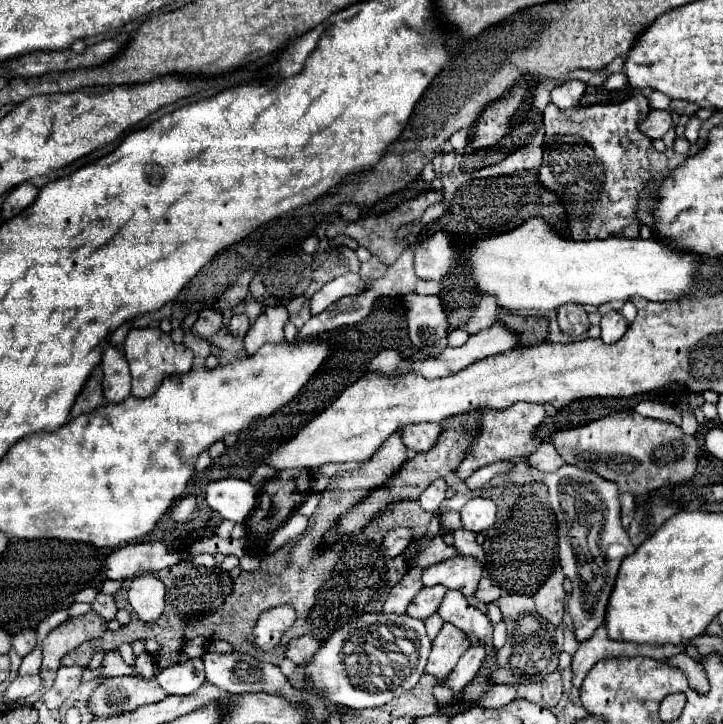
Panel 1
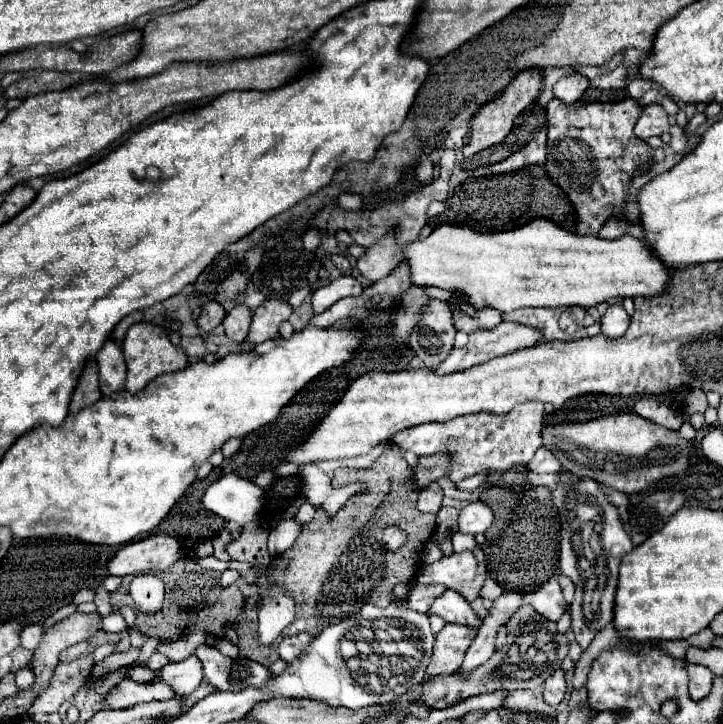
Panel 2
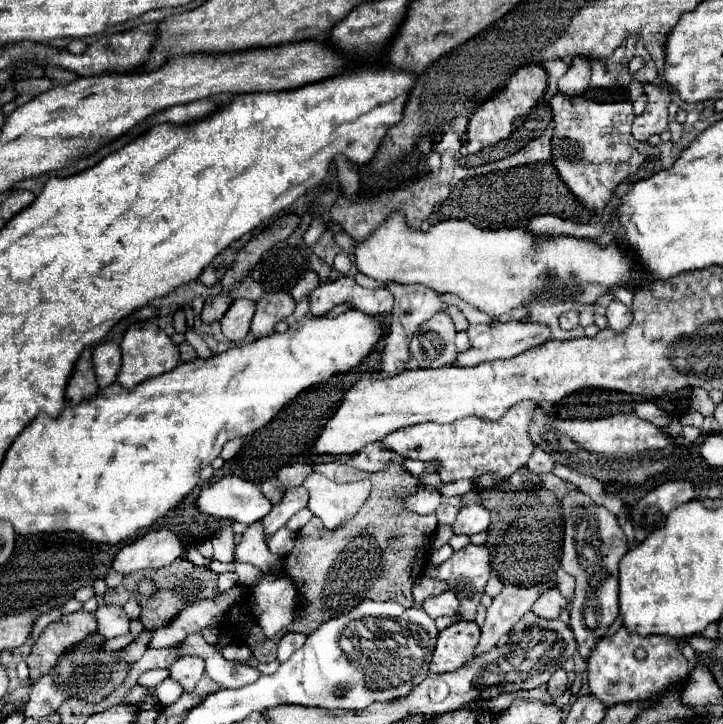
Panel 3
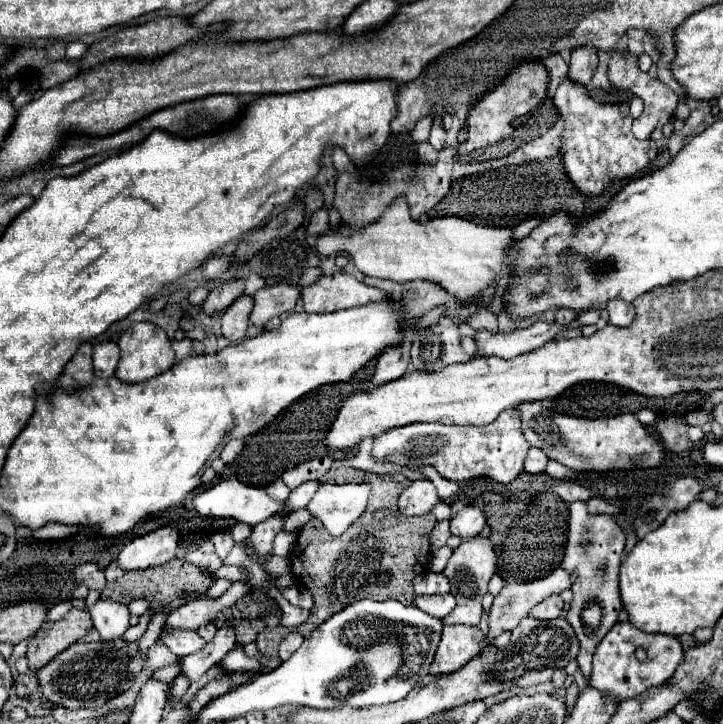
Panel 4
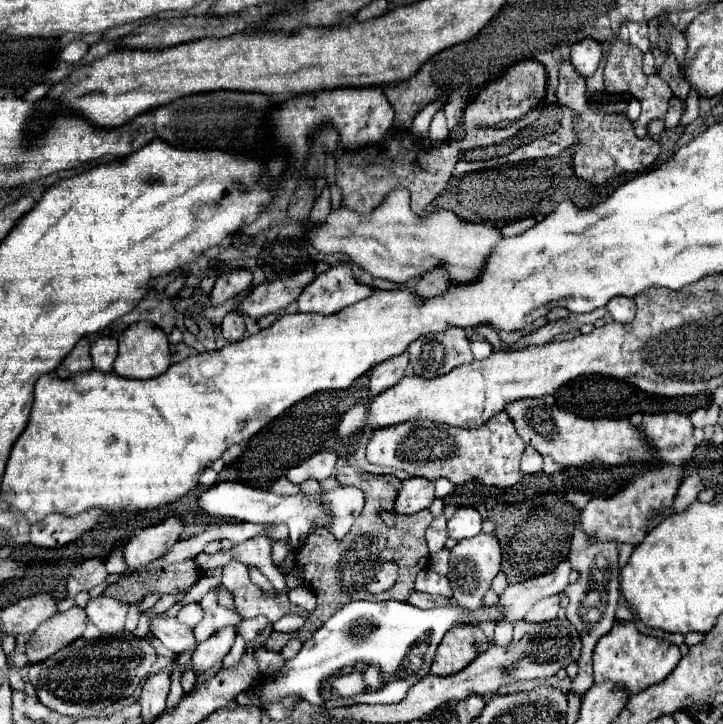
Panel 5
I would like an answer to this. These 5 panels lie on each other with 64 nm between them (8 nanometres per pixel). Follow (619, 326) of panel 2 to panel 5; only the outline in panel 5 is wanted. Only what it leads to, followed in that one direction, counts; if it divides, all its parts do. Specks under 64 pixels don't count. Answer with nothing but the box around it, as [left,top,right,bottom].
[606,296,636,324]

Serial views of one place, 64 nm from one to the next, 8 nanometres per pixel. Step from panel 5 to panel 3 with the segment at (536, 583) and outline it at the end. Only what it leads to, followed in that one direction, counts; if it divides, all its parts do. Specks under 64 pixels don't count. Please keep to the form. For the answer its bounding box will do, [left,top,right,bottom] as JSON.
[472,584,548,660]

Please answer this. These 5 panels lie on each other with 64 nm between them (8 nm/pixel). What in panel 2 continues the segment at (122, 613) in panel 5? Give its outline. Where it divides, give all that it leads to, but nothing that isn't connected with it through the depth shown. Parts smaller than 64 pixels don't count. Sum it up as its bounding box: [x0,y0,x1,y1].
[102,612,128,634]

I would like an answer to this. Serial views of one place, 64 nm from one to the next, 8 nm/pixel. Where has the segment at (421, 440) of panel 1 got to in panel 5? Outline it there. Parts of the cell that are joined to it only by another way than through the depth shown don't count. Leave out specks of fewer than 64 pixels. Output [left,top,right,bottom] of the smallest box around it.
[366,412,524,488]

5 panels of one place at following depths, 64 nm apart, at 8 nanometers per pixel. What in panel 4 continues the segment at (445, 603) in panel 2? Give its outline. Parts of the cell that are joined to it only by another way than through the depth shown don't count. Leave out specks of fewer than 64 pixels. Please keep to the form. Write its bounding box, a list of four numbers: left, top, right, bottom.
[414,594,456,618]

